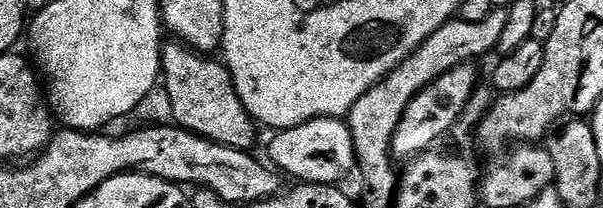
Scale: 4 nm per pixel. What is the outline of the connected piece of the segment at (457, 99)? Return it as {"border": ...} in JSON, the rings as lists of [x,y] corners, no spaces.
{"border":[[[475,64],[459,65],[450,71],[446,71],[446,75],[442,75],[438,79],[434,79],[434,83],[430,83],[416,96],[410,103],[410,107],[406,107],[406,111],[402,115],[402,119],[398,123],[398,129],[394,131],[394,139],[392,140],[393,158],[411,159],[417,157],[420,153],[424,153],[427,149],[433,148],[437,144],[439,137],[444,137],[464,116],[464,109],[468,105],[469,98],[478,88],[476,82]]]}

